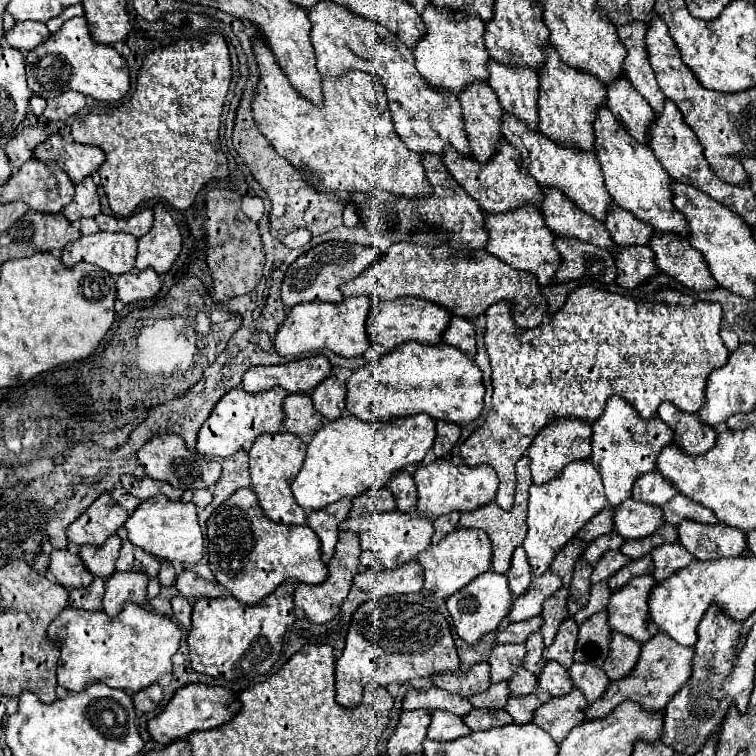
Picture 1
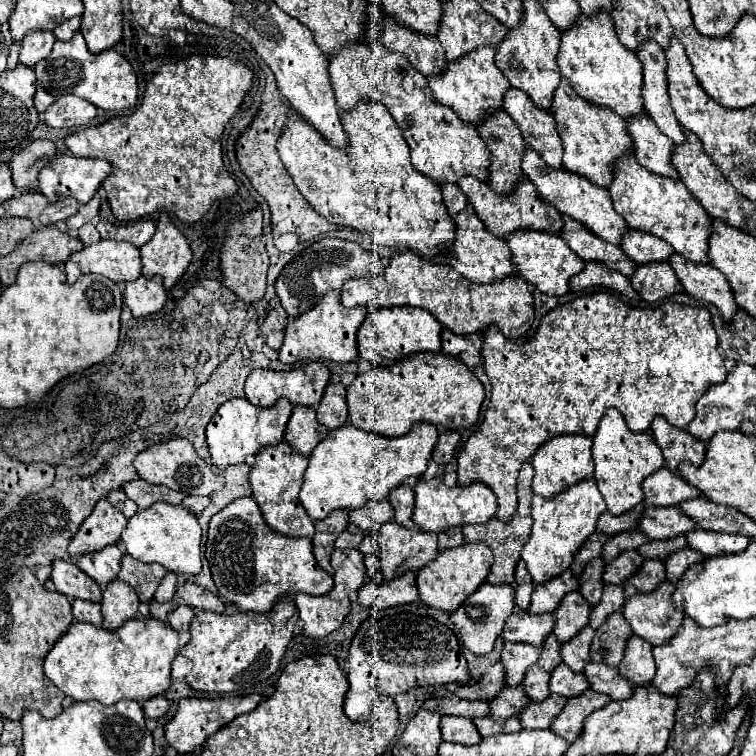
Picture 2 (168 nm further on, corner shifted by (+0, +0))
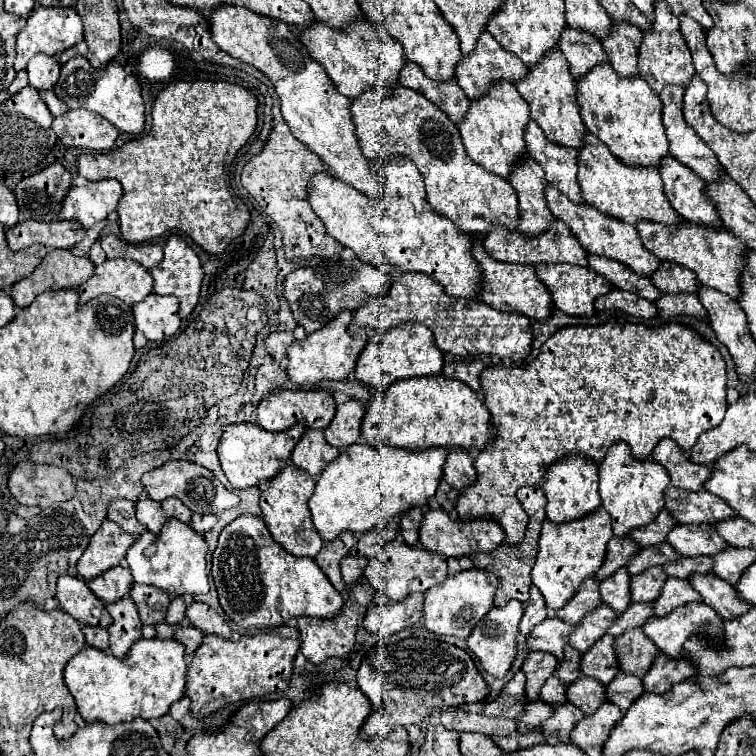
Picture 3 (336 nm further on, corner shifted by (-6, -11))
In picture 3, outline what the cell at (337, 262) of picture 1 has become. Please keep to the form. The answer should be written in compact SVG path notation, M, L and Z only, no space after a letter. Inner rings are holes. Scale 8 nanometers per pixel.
M354 258L354 260L320 260L312 266L290 272L284 280L284 298L290 304L294 320L306 330L306 334L320 330L342 308L348 308L354 312L366 300L372 300L374 296L386 296L388 290L390 290L390 282L388 282L386 274L382 274L378 268L374 268L372 264L366 264L358 258Z

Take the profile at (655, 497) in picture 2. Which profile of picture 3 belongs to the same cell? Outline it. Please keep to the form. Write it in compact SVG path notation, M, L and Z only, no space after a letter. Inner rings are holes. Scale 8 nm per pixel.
M670 488L664 492L668 512L680 524L714 524L726 518L736 516L736 512L718 496L702 490L702 492L684 492L678 488Z

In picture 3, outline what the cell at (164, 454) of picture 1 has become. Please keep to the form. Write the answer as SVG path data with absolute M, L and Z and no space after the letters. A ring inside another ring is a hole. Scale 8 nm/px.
M188 460L166 462L166 464L162 464L160 468L154 468L154 470L146 472L146 474L142 476L142 484L144 484L144 488L146 488L146 492L148 492L150 498L162 502L162 500L166 500L166 498L170 498L170 496L176 496L176 498L180 498L192 512L198 512L198 514L218 514L218 512L222 512L222 510L226 510L226 508L232 508L232 506L236 506L236 504L240 502L240 498L238 498L234 492L226 490L226 488L214 478L214 474L212 474L208 468L204 468L204 466L200 466L200 464L194 464L194 462L188 462Z

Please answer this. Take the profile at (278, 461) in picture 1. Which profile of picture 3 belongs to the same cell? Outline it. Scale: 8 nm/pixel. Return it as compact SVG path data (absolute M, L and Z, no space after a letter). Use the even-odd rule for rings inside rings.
M292 462L286 464L286 468L282 468L282 472L278 472L270 482L268 482L268 490L264 490L260 494L260 508L262 508L262 518L272 534L272 538L290 554L294 556L310 556L314 558L320 548L322 548L322 540L318 530L312 524L312 516L308 510L308 500L312 496L314 490L314 478L300 470L298 466L294 466Z

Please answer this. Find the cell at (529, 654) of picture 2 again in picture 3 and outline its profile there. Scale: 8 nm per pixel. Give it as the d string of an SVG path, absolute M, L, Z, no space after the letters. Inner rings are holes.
M530 652L522 664L522 672L526 674L526 700L538 700L538 692L548 676L554 674L558 660L548 652Z

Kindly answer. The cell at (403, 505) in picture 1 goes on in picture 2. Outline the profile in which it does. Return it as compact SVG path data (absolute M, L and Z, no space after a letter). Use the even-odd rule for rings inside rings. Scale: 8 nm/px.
M400 485L396 489L392 489L392 493L388 495L390 505L394 507L396 515L394 521L404 525L406 529L414 529L414 521L412 521L412 511L414 511L414 491L410 489L410 485Z

